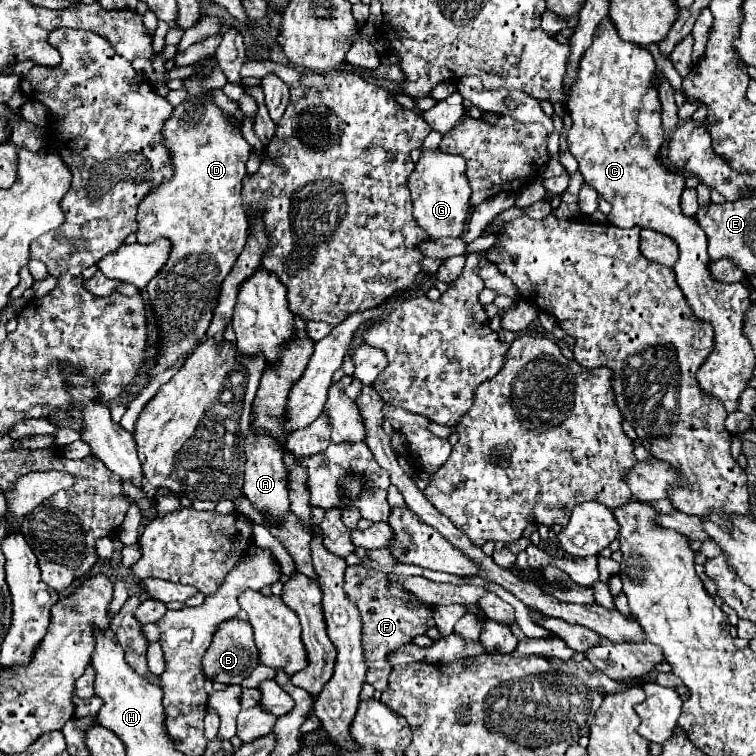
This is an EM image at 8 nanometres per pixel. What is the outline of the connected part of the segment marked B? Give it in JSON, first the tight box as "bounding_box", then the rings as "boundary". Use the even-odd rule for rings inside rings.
{"bounding_box":[203,618,259,684],"boundary":[[[237,618],[227,620],[219,626],[209,650],[203,656],[203,672],[213,682],[221,682],[221,684],[241,684],[257,664],[259,664],[259,652],[253,642],[251,624]]]}

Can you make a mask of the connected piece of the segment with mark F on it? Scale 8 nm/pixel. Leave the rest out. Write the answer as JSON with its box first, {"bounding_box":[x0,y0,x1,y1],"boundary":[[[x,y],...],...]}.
{"bounding_box":[345,566,435,690],"boundary":[[[349,566],[345,572],[345,592],[351,600],[357,602],[363,620],[363,648],[369,666],[369,684],[375,690],[385,690],[389,684],[389,674],[393,666],[389,664],[389,654],[393,650],[413,642],[415,636],[425,634],[429,628],[435,626],[433,622],[433,608],[423,604],[413,592],[405,592],[409,602],[397,598],[389,592],[389,580],[385,574],[377,570],[369,570],[363,566]]]}

